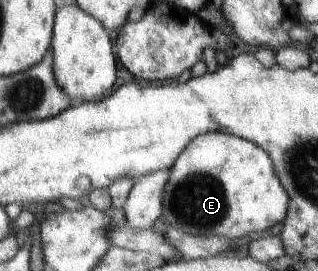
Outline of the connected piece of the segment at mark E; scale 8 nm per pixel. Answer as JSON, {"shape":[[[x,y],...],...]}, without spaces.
{"shape":[[[216,131],[199,135],[186,146],[171,166],[170,181],[167,182],[162,202],[162,217],[170,226],[197,237],[224,237],[233,241],[250,232],[264,232],[282,222],[286,218],[290,198],[276,172],[274,160],[262,147],[248,139]]]}

